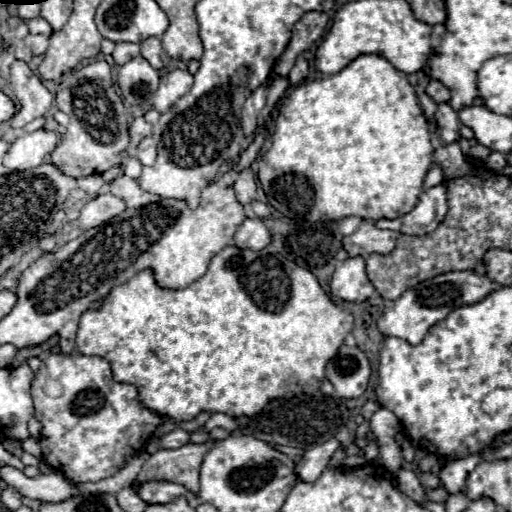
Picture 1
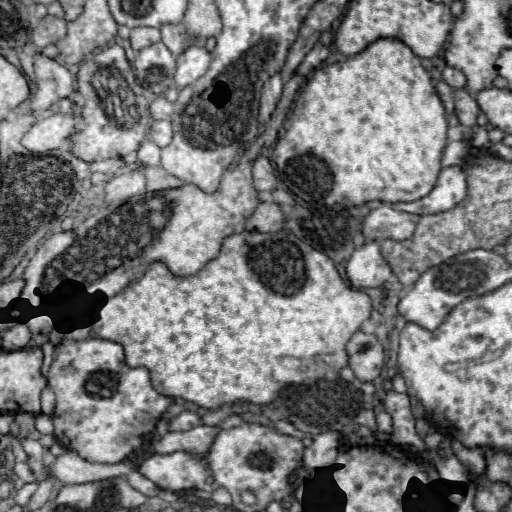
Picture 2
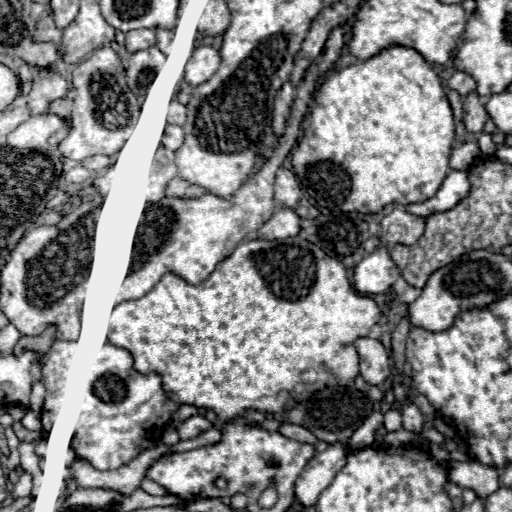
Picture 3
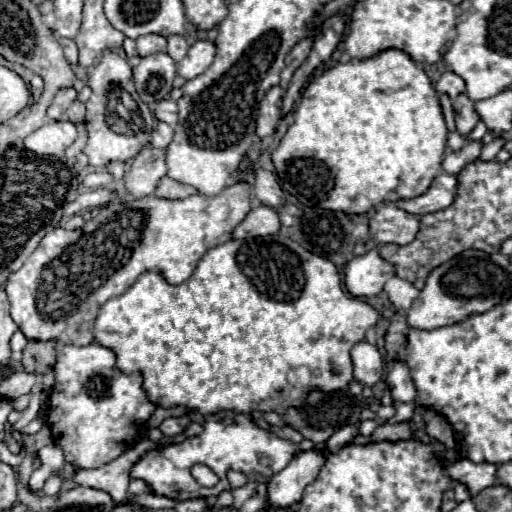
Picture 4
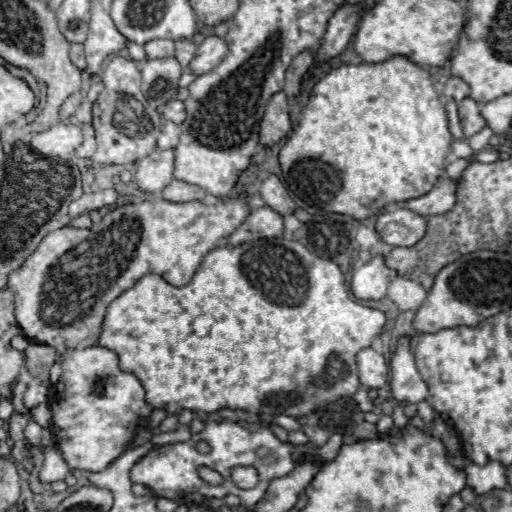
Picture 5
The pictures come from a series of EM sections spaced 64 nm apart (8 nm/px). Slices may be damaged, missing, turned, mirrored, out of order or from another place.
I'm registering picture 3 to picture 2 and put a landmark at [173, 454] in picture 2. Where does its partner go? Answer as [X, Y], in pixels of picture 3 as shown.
[187, 457]

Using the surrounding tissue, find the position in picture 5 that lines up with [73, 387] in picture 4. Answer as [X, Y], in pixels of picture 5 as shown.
[77, 386]

